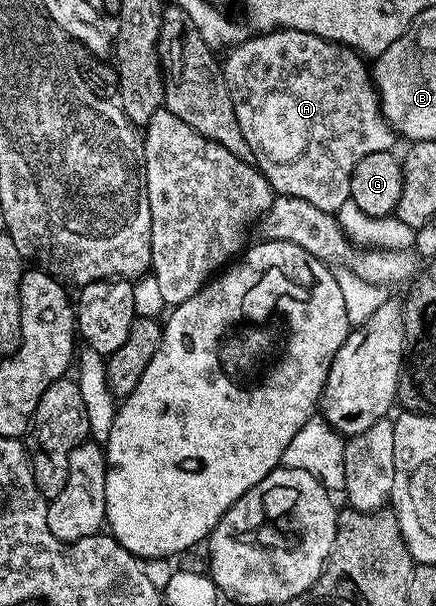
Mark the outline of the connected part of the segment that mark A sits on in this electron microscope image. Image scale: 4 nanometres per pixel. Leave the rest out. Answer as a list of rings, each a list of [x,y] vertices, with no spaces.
[[[274,28],[270,31],[260,32],[258,35],[248,36],[247,40],[234,46],[230,50],[227,61],[222,62],[223,78],[229,91],[229,99],[233,99],[233,107],[237,115],[237,123],[241,127],[241,135],[245,135],[245,143],[249,143],[249,151],[263,178],[270,183],[272,190],[281,197],[296,197],[305,199],[305,203],[313,203],[326,213],[338,214],[342,205],[351,200],[351,176],[355,165],[361,163],[366,153],[386,153],[394,150],[397,142],[397,134],[387,124],[386,117],[381,112],[379,94],[373,84],[372,74],[362,56],[354,49],[348,49],[346,45],[339,45],[336,41],[326,41],[312,33],[297,31],[296,29]]]

